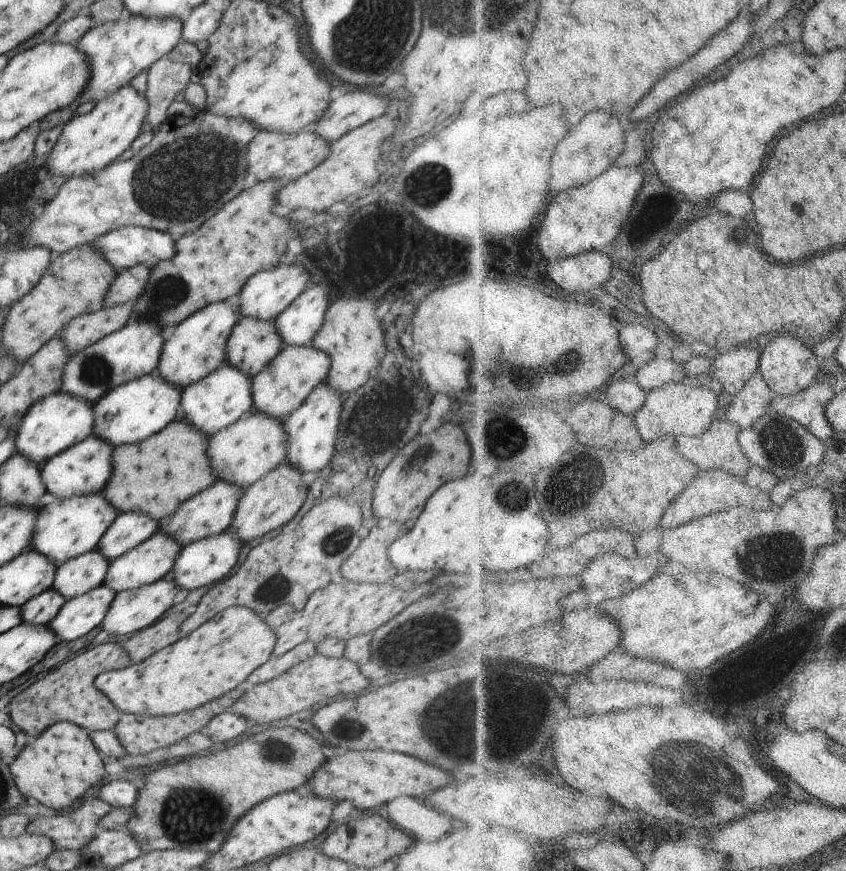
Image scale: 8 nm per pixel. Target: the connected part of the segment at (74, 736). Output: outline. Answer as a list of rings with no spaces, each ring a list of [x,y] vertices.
[[[68,721],[54,723],[45,729],[40,738],[30,742],[28,748],[22,748],[9,766],[18,790],[25,797],[32,796],[56,810],[70,808],[107,776],[102,754],[91,741],[90,733]]]

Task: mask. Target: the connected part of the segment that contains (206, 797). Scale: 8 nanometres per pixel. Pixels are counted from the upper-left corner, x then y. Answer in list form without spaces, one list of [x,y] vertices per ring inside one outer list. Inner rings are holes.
[[[291,726],[273,728],[250,735],[250,740],[242,740],[230,747],[215,747],[203,754],[192,755],[171,766],[164,764],[151,771],[144,780],[144,786],[132,806],[133,814],[126,822],[126,831],[138,841],[144,852],[158,849],[184,849],[187,851],[216,852],[230,832],[234,820],[242,816],[252,806],[276,794],[296,790],[311,779],[313,772],[326,760],[322,753],[324,742],[316,742],[314,736]]]

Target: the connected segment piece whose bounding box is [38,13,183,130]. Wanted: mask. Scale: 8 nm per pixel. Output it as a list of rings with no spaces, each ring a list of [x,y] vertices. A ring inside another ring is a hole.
[[[129,13],[116,21],[96,24],[76,43],[76,46],[87,54],[91,64],[89,86],[72,107],[57,111],[38,123],[41,130],[49,129],[62,121],[66,124],[70,120],[71,112],[74,112],[81,103],[99,101],[128,85],[136,75],[152,66],[159,58],[167,56],[180,42],[182,29],[182,20],[174,17],[146,18]]]

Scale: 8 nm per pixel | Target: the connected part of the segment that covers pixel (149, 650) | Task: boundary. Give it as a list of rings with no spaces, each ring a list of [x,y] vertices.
[[[170,612],[168,616],[159,618],[152,626],[147,626],[134,635],[124,644],[132,663],[142,662],[155,652],[174,644],[180,634],[181,623],[188,619],[184,612]]]

